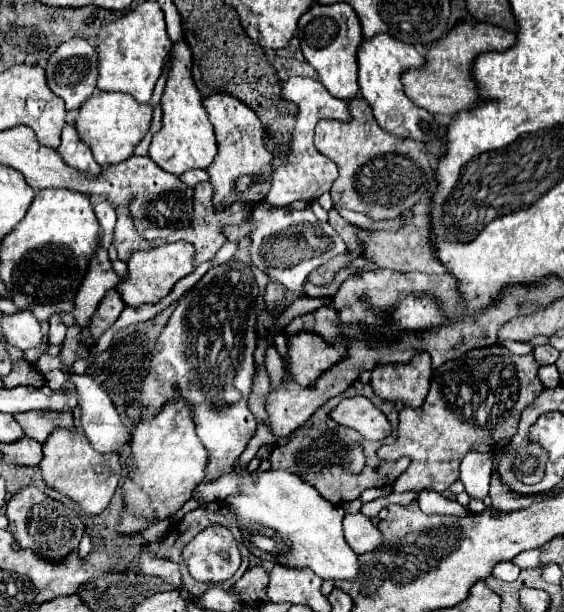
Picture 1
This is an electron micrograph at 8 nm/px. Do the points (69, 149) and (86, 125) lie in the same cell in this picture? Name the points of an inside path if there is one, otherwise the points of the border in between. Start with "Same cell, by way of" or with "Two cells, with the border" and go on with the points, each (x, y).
Two cells, with the border (73, 124), (75, 126), (75, 129), (77, 130), (79, 139), (82, 139), (83, 143), (86, 143), (91, 148), (95, 161), (103, 169)

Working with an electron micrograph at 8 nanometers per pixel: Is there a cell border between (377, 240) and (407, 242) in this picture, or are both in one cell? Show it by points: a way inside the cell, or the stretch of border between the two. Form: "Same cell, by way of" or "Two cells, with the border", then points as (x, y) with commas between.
Same cell, by way of (392, 240)

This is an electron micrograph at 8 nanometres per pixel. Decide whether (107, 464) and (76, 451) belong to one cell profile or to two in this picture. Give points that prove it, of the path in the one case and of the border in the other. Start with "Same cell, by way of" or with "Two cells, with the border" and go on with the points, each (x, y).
Same cell, by way of (89, 456)

